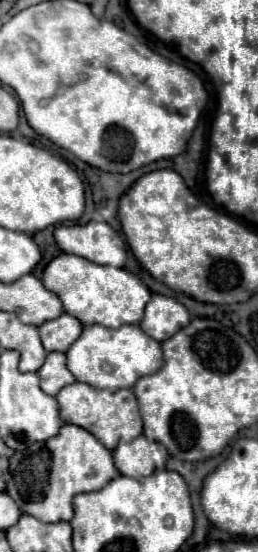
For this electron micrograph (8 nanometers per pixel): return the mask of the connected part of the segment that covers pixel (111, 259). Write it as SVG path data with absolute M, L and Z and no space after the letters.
M88 222L86 226L58 226L54 230L54 238L60 250L86 258L94 264L122 268L126 262L124 242L106 222Z

